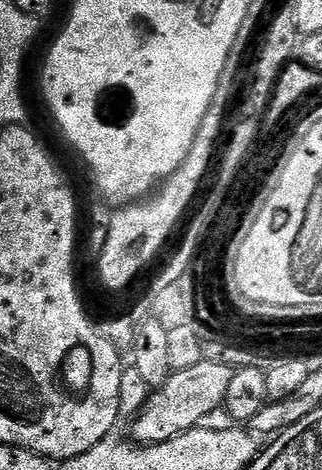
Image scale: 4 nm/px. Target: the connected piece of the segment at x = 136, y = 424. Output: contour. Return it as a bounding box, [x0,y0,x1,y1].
[131,359,233,444]

